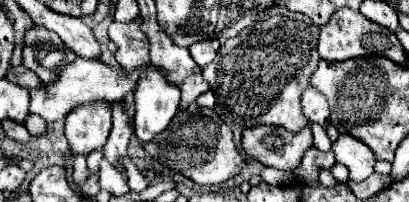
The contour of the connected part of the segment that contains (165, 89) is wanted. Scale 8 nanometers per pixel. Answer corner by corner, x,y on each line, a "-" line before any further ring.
145,72
139,82
137,82
137,90
135,90
135,136
141,142
149,142
153,140
159,132
163,132
169,122
173,120
177,106
179,106
179,88
169,84
167,78
159,72

